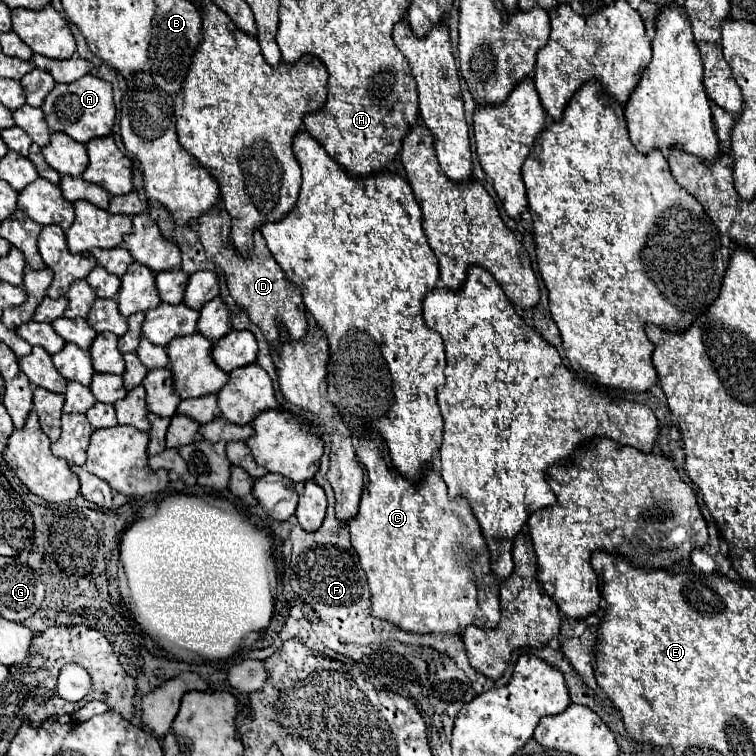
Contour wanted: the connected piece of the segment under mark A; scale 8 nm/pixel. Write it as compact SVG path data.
M87 74L71 84L57 84L47 94L41 108L45 112L45 120L51 132L63 132L81 144L89 142L91 138L109 136L115 124L115 102L111 84L93 74Z

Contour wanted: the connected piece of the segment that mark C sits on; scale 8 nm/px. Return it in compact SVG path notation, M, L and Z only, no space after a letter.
M371 434L359 440L357 460L365 472L365 494L359 514L349 522L351 544L367 574L371 588L371 616L387 620L415 634L461 634L467 626L495 628L501 616L499 584L489 568L489 550L469 504L447 498L447 486L431 468L419 484L405 480L389 460L389 450Z

